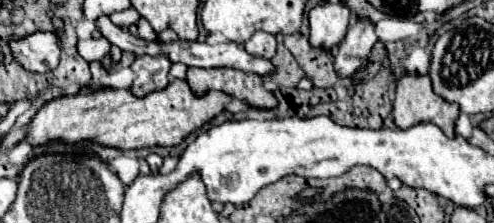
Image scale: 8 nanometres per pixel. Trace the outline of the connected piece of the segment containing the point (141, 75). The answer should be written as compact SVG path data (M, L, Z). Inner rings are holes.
M163 55L157 57L137 57L131 65L133 73L135 73L135 81L131 85L131 93L135 97L145 97L151 91L159 91L167 87L167 75L169 75L169 67L171 61Z

